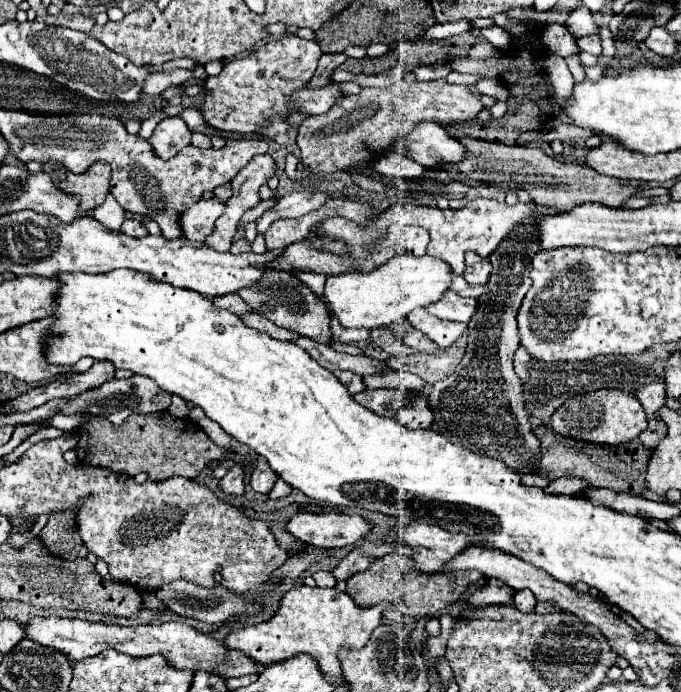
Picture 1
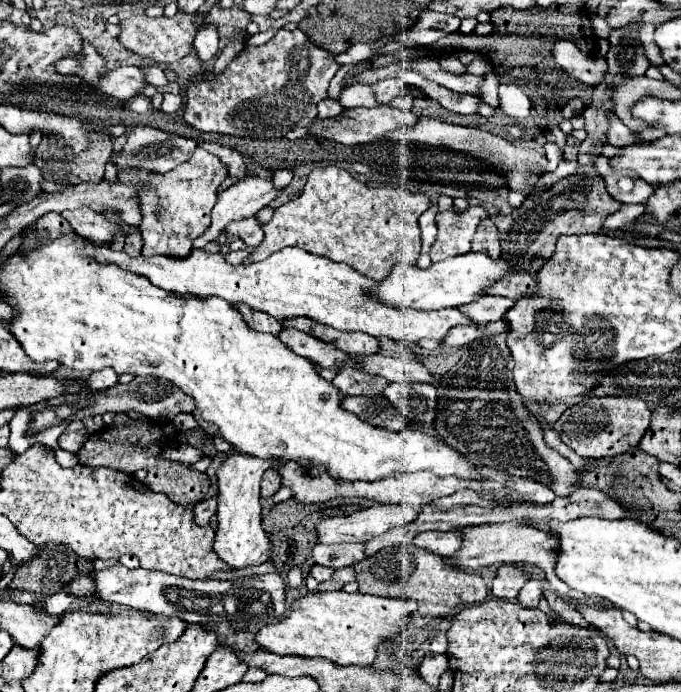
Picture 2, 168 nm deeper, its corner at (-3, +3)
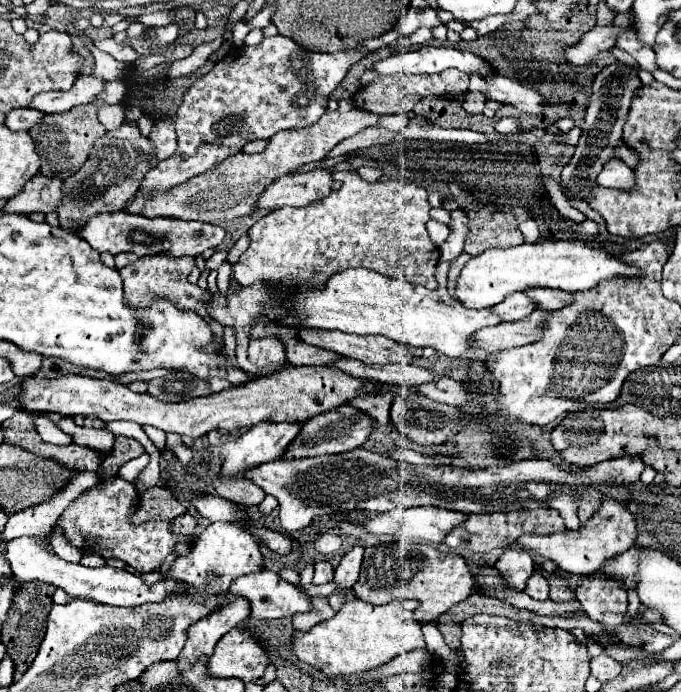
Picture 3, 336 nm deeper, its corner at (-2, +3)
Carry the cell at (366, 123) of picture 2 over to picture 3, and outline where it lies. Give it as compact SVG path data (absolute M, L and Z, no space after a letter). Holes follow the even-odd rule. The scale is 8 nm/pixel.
M349 109L347 113L339 111L325 111L325 115L311 127L303 129L291 129L291 131L279 131L269 139L269 145L265 151L255 155L237 153L223 163L211 167L211 171L205 171L187 183L181 183L179 187L173 187L167 193L151 193L151 191L139 191L131 203L127 203L127 213L137 213L143 217L175 217L175 219L195 219L205 223L215 223L219 219L235 219L253 215L259 207L255 207L259 195L271 185L271 181L293 175L299 167L321 161L339 141L359 133L365 127L371 127L379 121L379 115L361 111L361 109Z

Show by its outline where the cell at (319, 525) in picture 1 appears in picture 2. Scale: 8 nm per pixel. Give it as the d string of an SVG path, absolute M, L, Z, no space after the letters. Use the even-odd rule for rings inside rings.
M374 505L352 515L324 517L316 525L318 543L354 543L370 541L394 527L412 523L418 511L412 505Z

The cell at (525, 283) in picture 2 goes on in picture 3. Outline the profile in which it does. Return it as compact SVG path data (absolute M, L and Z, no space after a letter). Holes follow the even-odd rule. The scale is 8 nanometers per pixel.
M537 287L531 291L525 291L533 301L537 301L541 305L541 309L547 311L557 311L567 307L567 303L571 303L571 293L559 291L559 289L547 289L547 287Z

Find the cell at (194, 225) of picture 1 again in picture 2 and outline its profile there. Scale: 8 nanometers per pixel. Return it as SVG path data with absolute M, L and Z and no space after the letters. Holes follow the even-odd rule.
M246 177L244 181L218 193L212 209L212 223L202 237L194 239L193 248L203 248L208 241L214 241L230 221L254 217L276 195L278 191L272 187L272 181L260 177Z

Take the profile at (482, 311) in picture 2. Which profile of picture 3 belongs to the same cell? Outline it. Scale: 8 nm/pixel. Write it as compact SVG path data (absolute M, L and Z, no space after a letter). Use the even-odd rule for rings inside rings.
M513 293L503 303L495 305L493 311L499 313L503 321L519 321L529 317L531 311L535 311L537 307L539 305L533 299L529 299L525 293Z

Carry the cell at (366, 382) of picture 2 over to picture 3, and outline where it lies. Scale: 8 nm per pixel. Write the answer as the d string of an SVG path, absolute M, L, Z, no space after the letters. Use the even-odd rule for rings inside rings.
M385 393L385 395L361 395L361 397L353 399L351 405L361 409L363 413L371 415L373 421L377 421L381 425L387 425L391 401L393 401L393 395L389 395L389 393Z

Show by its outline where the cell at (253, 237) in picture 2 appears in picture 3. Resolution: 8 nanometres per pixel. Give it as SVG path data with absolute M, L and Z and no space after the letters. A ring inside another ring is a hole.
M125 211L119 213L101 213L87 221L87 225L81 229L81 237L99 253L135 253L137 257L143 255L191 255L197 257L205 249L213 249L223 243L225 231L211 223L201 221L179 221L169 217L143 217L143 215L127 215Z

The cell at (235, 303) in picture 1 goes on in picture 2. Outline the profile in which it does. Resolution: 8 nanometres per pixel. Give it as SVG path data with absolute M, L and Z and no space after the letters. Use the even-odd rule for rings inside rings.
M240 303L238 311L244 315L244 319L256 331L264 331L264 333L272 333L272 335L278 335L282 331L282 325L276 319L272 319L272 315L262 315L260 311L252 311L250 307L244 307L244 303Z

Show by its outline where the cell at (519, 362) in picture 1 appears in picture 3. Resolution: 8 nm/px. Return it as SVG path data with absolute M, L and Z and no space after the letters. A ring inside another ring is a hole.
M603 499L599 505L599 511L581 525L581 531L565 531L565 533L553 533L553 535L523 535L519 537L513 547L531 551L535 557L545 557L555 561L559 571L569 575L587 575L599 569L611 555L621 555L629 547L635 545L637 539L637 525L635 517L623 503L617 503L613 499Z

